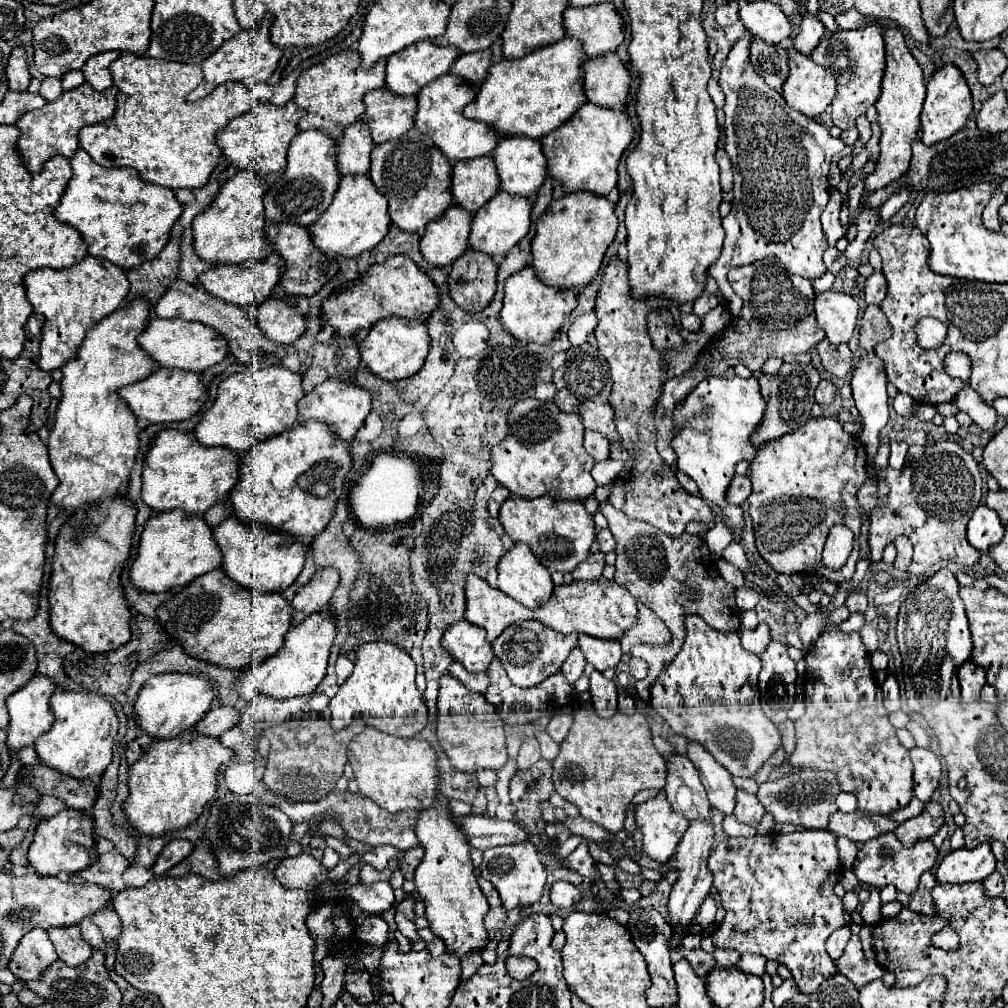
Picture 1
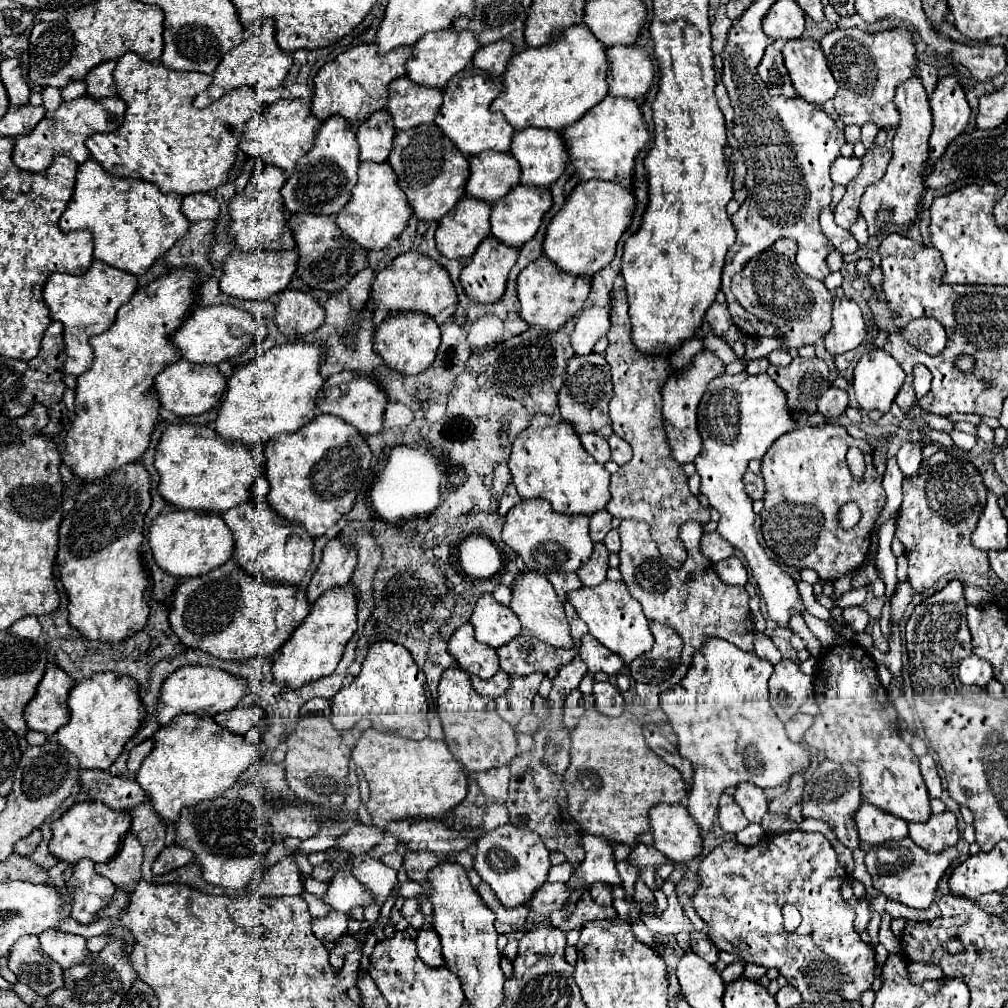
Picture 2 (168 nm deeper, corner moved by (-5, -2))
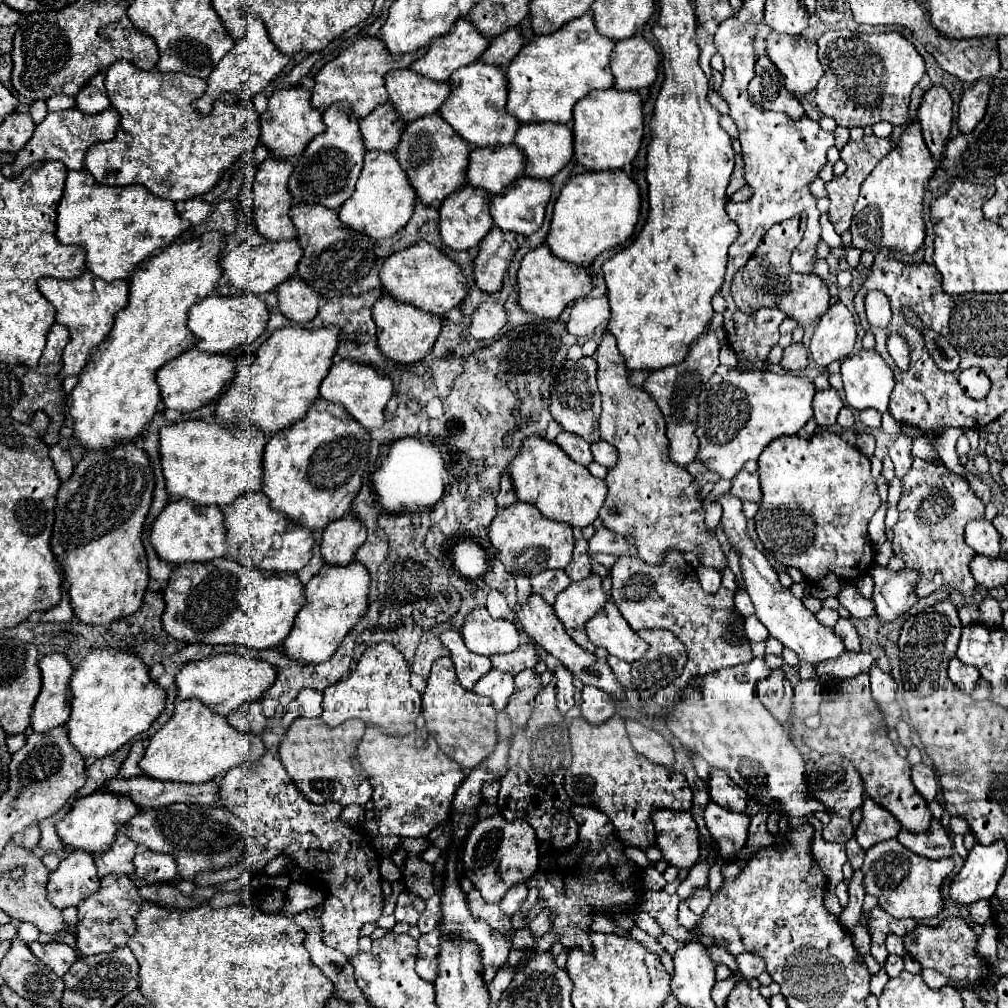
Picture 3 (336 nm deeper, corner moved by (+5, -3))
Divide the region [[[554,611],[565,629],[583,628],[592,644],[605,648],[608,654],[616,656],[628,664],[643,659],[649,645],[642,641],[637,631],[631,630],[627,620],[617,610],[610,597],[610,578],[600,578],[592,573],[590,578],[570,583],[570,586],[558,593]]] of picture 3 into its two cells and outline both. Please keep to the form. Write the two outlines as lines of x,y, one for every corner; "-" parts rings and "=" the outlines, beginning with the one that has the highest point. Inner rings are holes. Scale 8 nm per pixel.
592,573
590,578
572,582
566,590
558,593
553,607
565,629
584,628
586,622
602,610
607,598
602,579
=
610,578
602,579
602,589
607,597
604,606
583,628
590,642
628,664
643,659
649,645
642,641
637,631
631,630
627,620
617,610
610,597

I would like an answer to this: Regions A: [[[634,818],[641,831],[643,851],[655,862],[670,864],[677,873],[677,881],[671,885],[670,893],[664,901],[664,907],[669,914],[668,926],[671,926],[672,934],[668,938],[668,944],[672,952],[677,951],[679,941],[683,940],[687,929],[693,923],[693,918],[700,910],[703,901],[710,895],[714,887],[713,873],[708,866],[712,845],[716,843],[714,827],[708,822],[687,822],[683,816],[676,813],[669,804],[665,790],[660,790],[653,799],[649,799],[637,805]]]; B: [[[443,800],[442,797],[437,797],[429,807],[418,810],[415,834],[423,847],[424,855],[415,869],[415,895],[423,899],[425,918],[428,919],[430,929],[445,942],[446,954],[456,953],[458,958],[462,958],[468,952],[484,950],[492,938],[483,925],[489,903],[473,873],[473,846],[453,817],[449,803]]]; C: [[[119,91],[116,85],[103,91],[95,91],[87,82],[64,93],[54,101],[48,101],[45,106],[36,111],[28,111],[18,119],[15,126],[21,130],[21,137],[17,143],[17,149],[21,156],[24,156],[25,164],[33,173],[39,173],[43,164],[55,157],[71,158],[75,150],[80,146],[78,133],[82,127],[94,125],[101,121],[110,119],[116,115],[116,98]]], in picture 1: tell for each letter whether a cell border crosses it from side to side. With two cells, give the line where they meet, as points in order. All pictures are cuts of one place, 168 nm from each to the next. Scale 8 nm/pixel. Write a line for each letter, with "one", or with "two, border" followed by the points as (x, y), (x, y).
A: two, border (690, 822), (678, 842), (668, 861)
B: one
C: one

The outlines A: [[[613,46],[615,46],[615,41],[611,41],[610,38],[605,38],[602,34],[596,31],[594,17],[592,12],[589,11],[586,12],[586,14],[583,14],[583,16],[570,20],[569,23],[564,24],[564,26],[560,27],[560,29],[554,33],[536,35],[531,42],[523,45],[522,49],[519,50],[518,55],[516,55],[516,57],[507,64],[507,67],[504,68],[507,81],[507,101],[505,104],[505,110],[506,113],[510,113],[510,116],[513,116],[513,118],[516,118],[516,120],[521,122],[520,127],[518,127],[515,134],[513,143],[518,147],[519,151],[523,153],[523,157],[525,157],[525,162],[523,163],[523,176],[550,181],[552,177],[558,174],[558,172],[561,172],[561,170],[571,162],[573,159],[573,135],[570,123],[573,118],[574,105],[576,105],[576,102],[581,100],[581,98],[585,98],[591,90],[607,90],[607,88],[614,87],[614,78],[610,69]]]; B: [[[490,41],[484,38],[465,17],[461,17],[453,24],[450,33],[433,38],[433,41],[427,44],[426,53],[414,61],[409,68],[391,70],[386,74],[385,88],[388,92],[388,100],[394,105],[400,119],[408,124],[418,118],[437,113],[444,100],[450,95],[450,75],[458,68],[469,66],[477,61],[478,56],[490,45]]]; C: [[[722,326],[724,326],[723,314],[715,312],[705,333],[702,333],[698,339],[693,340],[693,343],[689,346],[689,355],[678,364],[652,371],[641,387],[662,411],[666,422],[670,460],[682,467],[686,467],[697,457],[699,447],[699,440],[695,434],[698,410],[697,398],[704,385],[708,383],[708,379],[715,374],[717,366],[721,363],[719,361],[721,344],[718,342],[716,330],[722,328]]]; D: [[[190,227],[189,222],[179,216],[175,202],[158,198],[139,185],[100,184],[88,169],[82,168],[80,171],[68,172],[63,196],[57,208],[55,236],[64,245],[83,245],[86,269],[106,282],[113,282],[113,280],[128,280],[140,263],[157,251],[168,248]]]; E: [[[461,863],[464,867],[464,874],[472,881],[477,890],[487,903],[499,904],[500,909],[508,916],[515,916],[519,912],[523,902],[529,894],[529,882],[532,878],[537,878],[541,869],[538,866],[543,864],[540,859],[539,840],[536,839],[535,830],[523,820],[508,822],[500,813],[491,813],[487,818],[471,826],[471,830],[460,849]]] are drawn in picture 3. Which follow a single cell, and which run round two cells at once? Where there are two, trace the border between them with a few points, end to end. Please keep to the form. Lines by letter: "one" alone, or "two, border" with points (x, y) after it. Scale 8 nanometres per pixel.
A: two, border (521, 123), (553, 121), (569, 125)
B: two, border (408, 69), (429, 79), (448, 81)
C: one
D: one
E: two, border (526, 884), (518, 883), (514, 885), (501, 898), (499, 903)

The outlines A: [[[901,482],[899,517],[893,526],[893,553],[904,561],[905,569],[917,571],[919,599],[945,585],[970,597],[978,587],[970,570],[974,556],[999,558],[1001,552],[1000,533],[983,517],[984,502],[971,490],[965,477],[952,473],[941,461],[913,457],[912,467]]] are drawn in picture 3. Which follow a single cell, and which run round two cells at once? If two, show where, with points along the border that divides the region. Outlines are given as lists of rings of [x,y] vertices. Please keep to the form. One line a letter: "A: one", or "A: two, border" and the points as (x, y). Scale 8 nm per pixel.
A: two, border (982, 518), (970, 520), (964, 527), (964, 540), (976, 554)

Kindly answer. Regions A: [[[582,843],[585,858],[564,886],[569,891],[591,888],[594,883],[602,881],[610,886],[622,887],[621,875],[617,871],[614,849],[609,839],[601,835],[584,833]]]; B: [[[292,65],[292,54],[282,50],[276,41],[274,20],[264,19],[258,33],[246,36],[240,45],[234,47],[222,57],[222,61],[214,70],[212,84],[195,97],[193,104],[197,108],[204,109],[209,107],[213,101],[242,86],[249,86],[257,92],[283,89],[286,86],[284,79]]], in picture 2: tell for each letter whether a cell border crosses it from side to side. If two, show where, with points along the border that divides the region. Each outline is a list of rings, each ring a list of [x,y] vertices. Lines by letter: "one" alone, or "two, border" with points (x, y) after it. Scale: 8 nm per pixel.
A: one
B: one

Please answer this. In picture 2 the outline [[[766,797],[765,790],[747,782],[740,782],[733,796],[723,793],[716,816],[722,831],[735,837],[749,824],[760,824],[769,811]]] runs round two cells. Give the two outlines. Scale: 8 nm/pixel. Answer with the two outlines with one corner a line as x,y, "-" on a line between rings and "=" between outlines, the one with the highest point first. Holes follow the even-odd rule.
740,782
733,796
749,824
760,824
765,813
769,811
765,790
760,790
753,783
=
726,793
720,797
716,817
722,831
730,837
735,837
739,831
749,825
748,818
744,816
744,812
734,801
734,796

